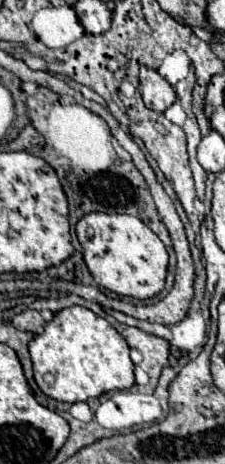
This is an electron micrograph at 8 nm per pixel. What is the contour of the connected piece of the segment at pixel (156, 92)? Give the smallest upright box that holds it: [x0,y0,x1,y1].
[140,66,176,112]

